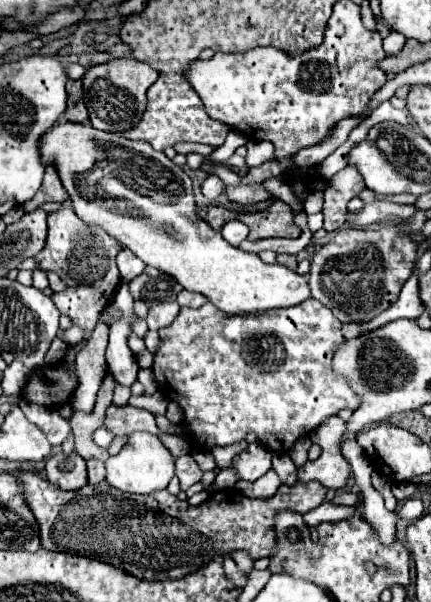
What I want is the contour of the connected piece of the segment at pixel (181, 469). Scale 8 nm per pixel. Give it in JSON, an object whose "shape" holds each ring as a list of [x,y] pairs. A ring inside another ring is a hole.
{"shape":[[[188,454],[188,456],[180,456],[176,458],[176,476],[180,478],[180,488],[186,492],[190,486],[198,484],[202,480],[202,470],[196,464],[196,460]]]}

